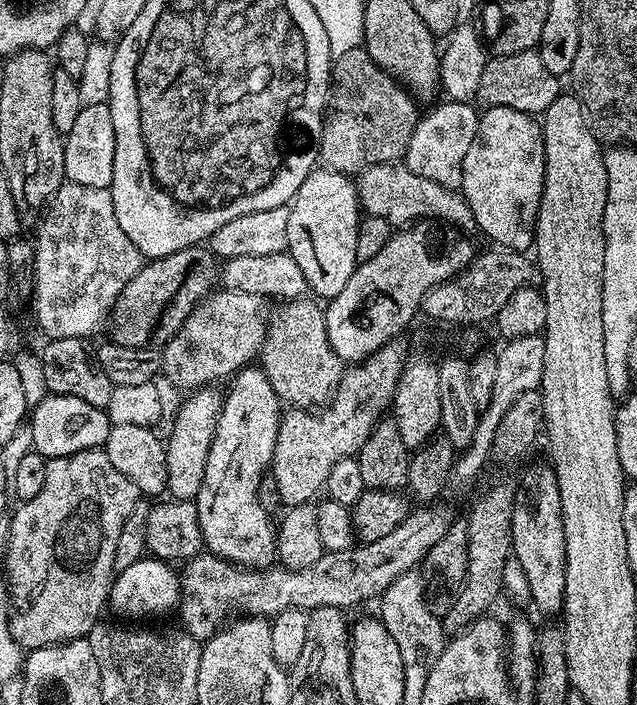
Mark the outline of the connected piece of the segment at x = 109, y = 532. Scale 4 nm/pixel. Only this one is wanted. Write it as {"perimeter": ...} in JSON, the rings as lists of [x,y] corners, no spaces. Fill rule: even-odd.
{"perimeter":[[[91,448],[90,450],[82,450],[78,454],[54,456],[48,460],[46,482],[42,486],[42,490],[35,498],[23,501],[19,505],[20,509],[13,516],[10,516],[8,550],[2,556],[5,572],[3,572],[3,575],[8,582],[8,599],[10,601],[10,615],[8,618],[10,634],[14,638],[14,642],[18,642],[21,648],[31,650],[45,648],[51,644],[65,644],[71,640],[83,640],[94,625],[101,623],[100,611],[106,608],[108,604],[108,592],[112,588],[112,581],[116,572],[114,550],[118,550],[118,534],[122,534],[122,526],[126,522],[126,518],[130,518],[130,514],[141,496],[142,493],[136,489],[134,482],[130,482],[130,478],[126,478],[126,474],[118,474],[118,469],[111,464],[108,455],[101,449]]]}

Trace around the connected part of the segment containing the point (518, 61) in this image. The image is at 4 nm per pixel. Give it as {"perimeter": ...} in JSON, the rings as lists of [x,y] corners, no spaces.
{"perimeter":[[[533,50],[509,56],[493,55],[482,70],[482,79],[478,81],[476,100],[484,108],[506,106],[515,112],[542,114],[562,94],[561,77],[550,74],[542,62],[539,51]]]}

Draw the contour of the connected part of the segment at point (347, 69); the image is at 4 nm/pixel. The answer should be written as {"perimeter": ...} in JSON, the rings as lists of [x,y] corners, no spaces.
{"perimeter":[[[362,46],[335,57],[320,135],[319,163],[335,172],[359,174],[375,164],[399,161],[416,129],[416,107],[412,93],[378,67]]]}

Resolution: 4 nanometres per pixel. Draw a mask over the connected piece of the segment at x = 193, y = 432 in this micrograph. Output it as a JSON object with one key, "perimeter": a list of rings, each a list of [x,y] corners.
{"perimeter":[[[205,386],[195,389],[192,396],[176,412],[172,420],[172,433],[166,436],[164,457],[168,467],[166,492],[173,501],[195,500],[202,486],[202,474],[206,470],[206,458],[216,433],[216,423],[220,417],[222,403],[221,389],[216,386]]]}

